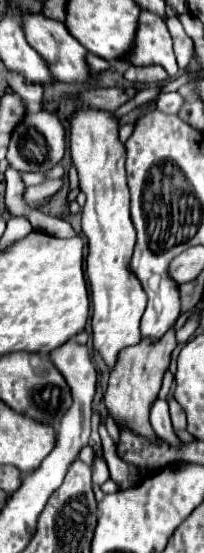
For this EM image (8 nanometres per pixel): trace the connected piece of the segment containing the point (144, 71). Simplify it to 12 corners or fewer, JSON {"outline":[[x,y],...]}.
{"outline":[[132,66],[124,78],[146,84],[166,82],[168,74],[162,66]]}

